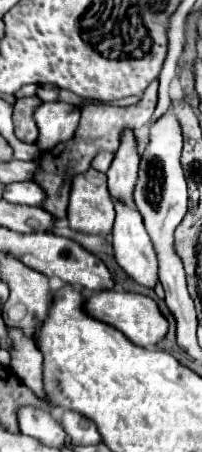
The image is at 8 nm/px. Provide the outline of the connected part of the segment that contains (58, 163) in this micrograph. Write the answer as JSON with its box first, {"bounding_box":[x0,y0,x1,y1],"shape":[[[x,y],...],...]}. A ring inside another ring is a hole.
{"bounding_box":[33,81,159,219],"shape":[[[153,81],[141,101],[137,105],[129,105],[129,107],[117,107],[117,105],[87,105],[81,111],[81,123],[79,129],[75,133],[73,139],[69,139],[67,143],[55,145],[53,149],[39,153],[37,157],[37,165],[41,165],[41,173],[37,173],[37,177],[33,177],[33,181],[37,181],[37,185],[41,185],[41,189],[45,189],[45,201],[41,203],[43,209],[49,209],[49,213],[53,213],[53,217],[63,219],[67,213],[67,201],[69,201],[69,189],[71,189],[71,179],[77,173],[85,173],[91,165],[91,159],[101,151],[111,151],[115,153],[119,149],[121,143],[121,133],[125,129],[137,131],[143,125],[149,123],[153,109],[157,105],[157,85],[159,81]]]}

